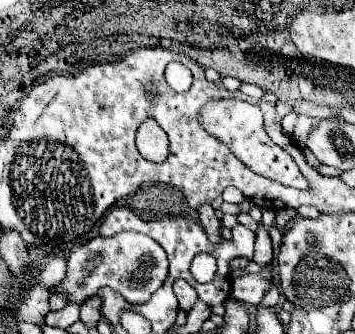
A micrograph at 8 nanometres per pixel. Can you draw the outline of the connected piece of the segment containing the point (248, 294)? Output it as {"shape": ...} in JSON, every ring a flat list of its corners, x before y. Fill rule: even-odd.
{"shape":[[269,264,269,270,265,270,263,274,243,274,233,278,231,282,231,296,237,298,239,302,249,302,249,304,259,304,265,290,269,288,273,280,273,270]]}

